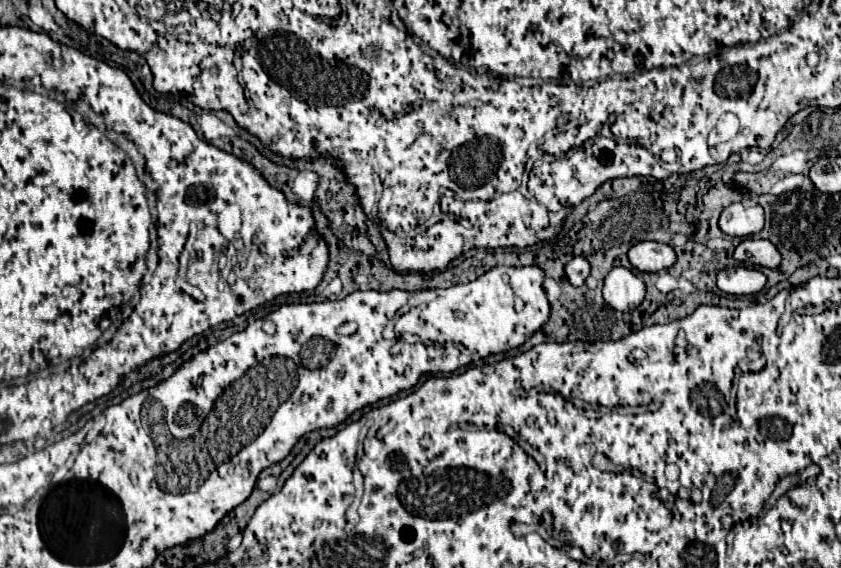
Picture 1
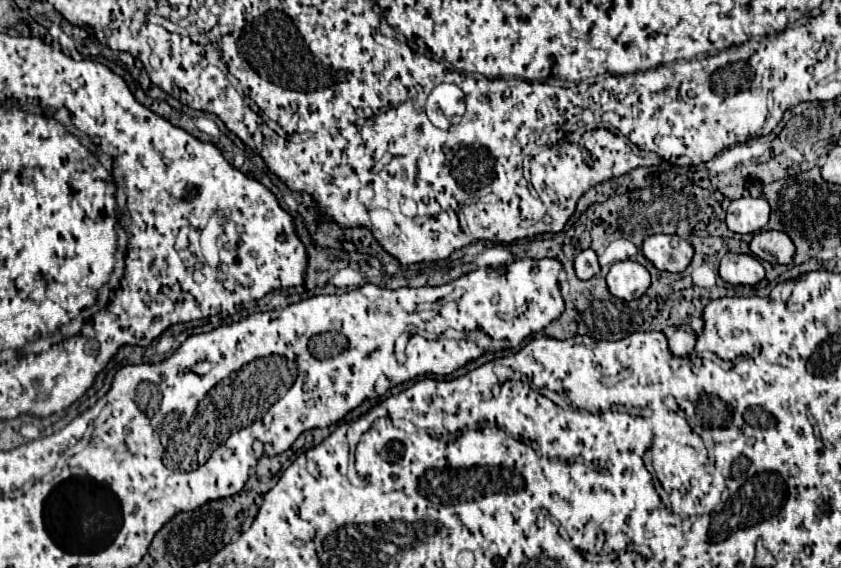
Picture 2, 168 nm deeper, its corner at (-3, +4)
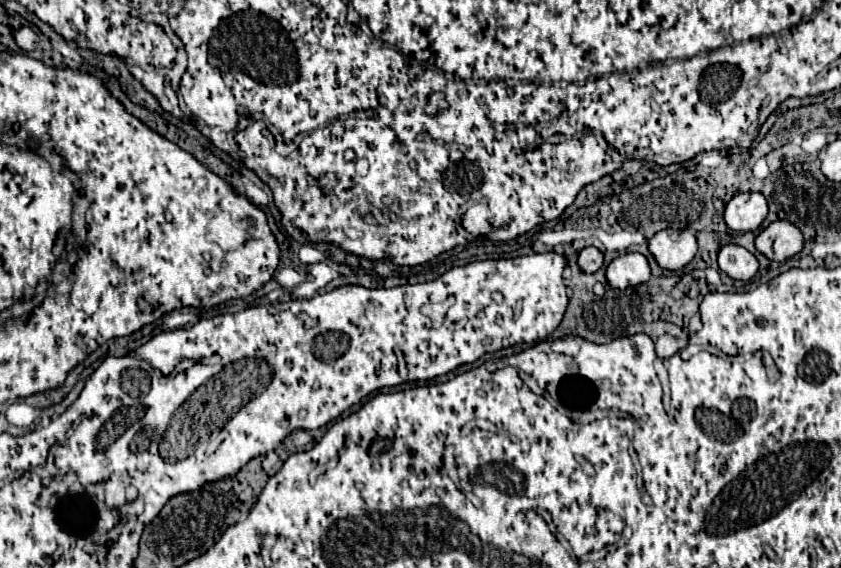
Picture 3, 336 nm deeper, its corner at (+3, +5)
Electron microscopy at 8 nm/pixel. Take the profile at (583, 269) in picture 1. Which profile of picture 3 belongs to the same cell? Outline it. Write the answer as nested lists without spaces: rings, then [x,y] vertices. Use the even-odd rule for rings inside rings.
[[[585,247],[579,253],[579,267],[585,273],[595,273],[601,269],[601,265],[603,265],[603,253],[597,247]]]

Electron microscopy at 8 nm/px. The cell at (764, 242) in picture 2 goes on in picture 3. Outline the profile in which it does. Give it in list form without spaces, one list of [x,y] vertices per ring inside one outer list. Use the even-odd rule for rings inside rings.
[[[773,221],[757,235],[755,247],[771,261],[785,261],[803,249],[803,235],[789,221]]]

